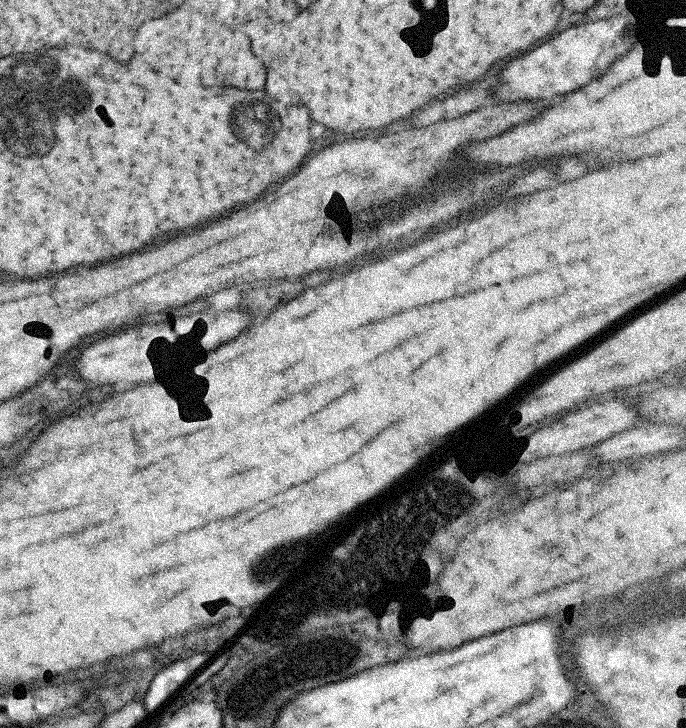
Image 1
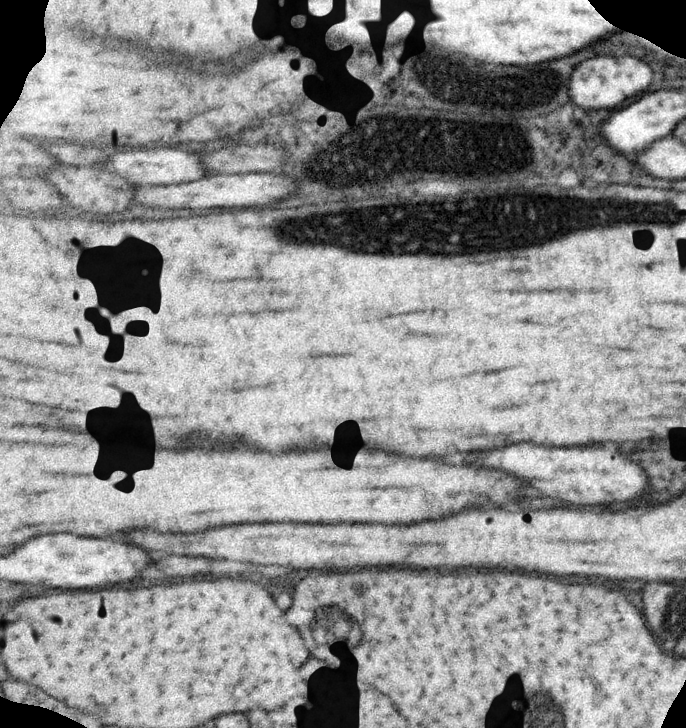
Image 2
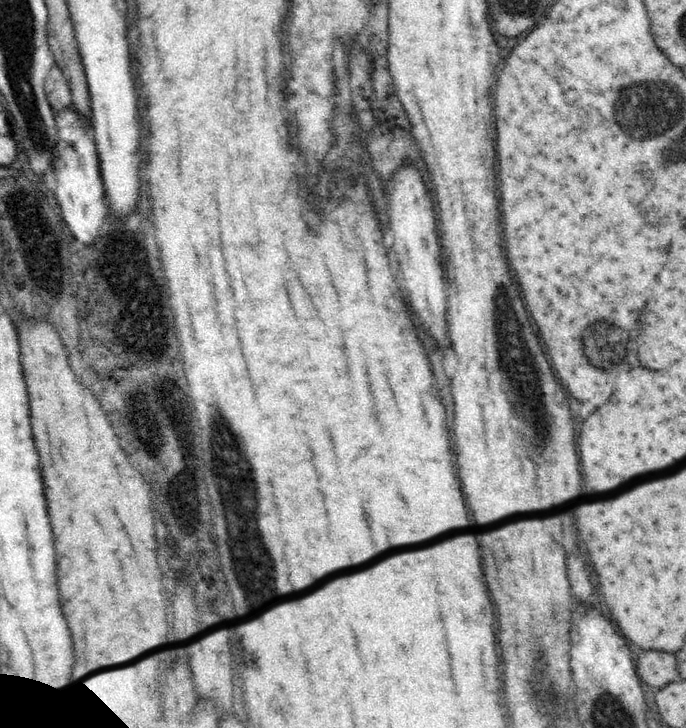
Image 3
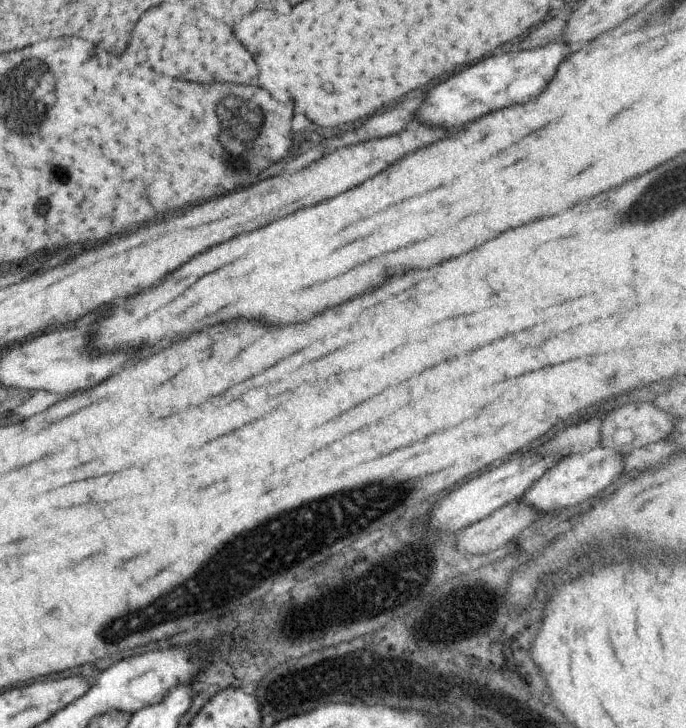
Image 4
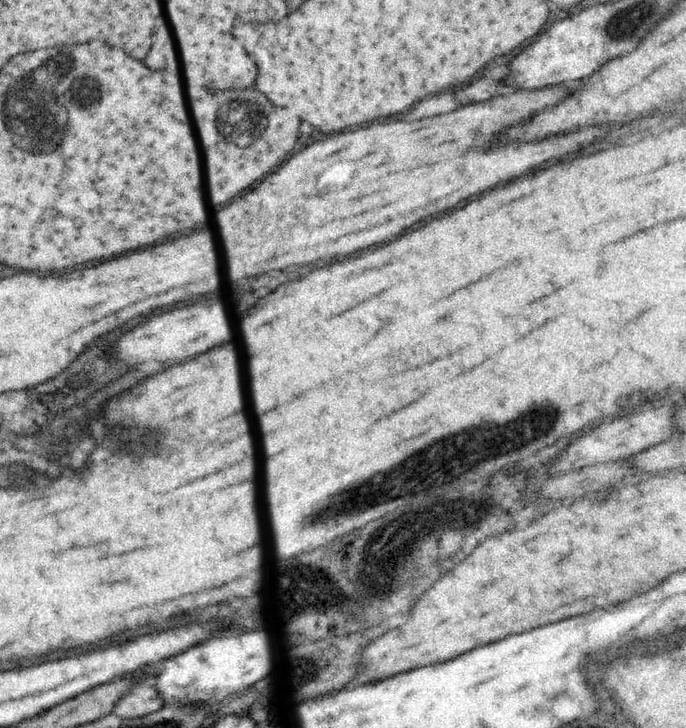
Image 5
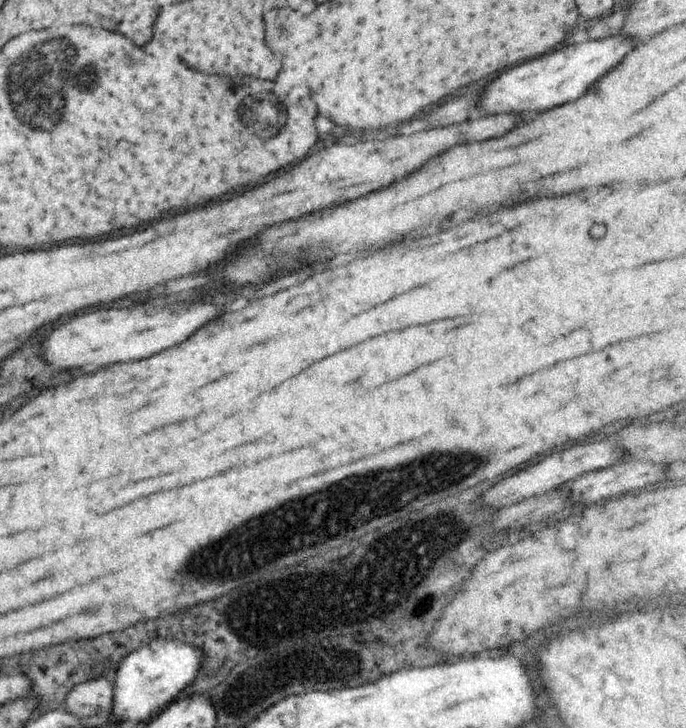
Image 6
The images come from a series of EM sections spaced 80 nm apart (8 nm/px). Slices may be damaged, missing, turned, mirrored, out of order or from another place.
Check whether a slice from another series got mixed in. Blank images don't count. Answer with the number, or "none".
none

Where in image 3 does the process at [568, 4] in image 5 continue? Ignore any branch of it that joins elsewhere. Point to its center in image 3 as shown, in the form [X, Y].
[657, 670]

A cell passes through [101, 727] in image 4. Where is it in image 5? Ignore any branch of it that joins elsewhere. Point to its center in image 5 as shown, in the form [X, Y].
[143, 701]

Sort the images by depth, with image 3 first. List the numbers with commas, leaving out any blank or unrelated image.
3, 5, 1, 6, 2, 4

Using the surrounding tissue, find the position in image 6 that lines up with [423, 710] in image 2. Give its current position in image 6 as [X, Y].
[150, 66]

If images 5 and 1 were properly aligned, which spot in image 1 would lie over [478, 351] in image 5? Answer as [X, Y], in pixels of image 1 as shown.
[508, 369]

